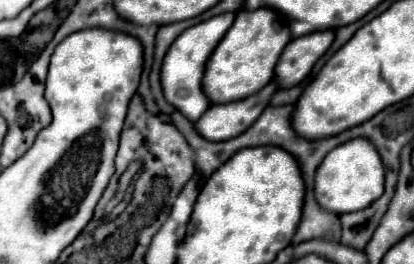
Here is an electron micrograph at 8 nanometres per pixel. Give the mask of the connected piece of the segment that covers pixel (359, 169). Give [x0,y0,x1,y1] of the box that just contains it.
[315,140,383,214]

